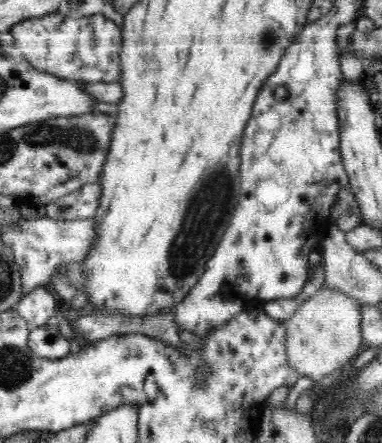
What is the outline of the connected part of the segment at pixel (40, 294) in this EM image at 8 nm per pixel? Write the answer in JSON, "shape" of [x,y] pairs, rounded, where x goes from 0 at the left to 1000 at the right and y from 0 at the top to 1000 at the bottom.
{"shape":[[[115,643],[97,646],[42,686],[52,713],[68,722],[76,745],[126,731],[126,722],[152,698],[154,673]]]}

